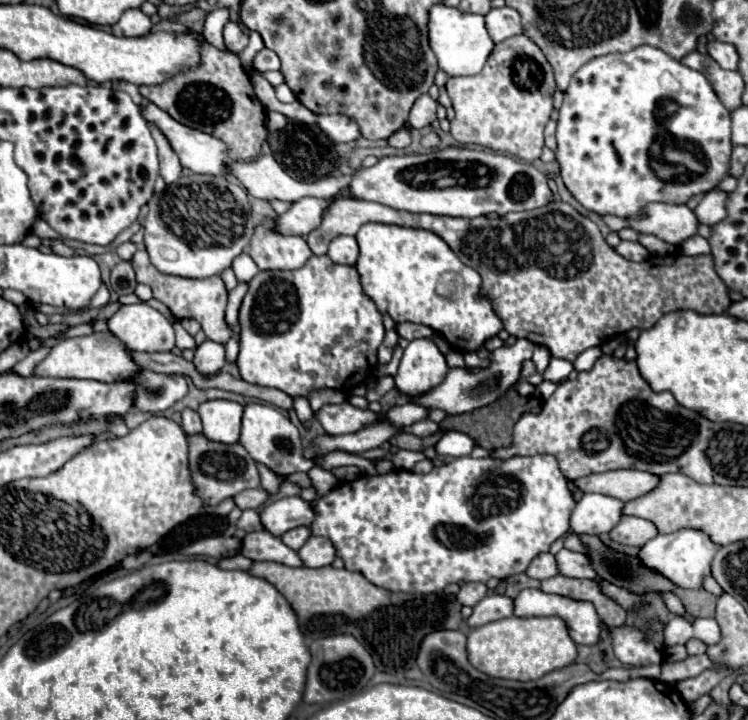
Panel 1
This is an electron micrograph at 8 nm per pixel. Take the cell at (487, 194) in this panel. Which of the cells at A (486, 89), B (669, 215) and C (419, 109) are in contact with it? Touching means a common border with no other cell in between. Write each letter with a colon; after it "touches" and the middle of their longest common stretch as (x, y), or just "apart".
A: touches (499, 152)
B: apart
C: apart

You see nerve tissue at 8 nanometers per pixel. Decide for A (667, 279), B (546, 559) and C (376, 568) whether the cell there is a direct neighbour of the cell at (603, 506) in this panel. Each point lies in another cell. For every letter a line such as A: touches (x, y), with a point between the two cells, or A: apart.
A: apart
B: apart
C: touches (569, 517)

